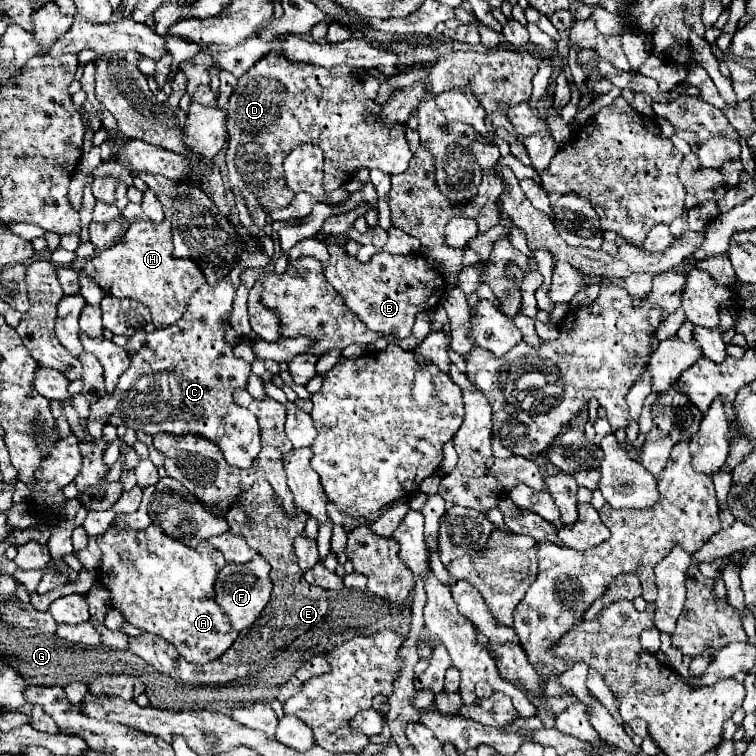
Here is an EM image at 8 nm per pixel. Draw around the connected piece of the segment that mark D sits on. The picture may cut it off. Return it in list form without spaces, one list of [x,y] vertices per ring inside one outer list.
[[[280,48],[268,52],[264,58],[260,58],[260,62],[256,62],[256,66],[252,66],[252,70],[248,70],[242,78],[238,78],[238,86],[230,96],[228,116],[226,116],[228,122],[226,162],[228,162],[228,178],[232,192],[244,194],[244,198],[248,200],[248,208],[260,206],[264,210],[272,210],[288,206],[294,194],[286,186],[282,162],[298,144],[304,142],[318,144],[324,152],[322,186],[328,192],[334,192],[336,188],[344,186],[360,166],[366,166],[370,170],[378,168],[390,176],[406,172],[408,162],[412,160],[412,152],[404,136],[404,126],[398,124],[392,130],[384,128],[382,124],[368,126],[362,116],[364,110],[380,112],[380,106],[364,94],[362,78],[358,78],[350,66],[324,70],[320,66],[306,62],[290,62]]]

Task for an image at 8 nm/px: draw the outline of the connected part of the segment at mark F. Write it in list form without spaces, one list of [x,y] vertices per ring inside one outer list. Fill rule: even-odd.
[[[260,554],[248,564],[232,564],[232,562],[228,562],[218,572],[216,584],[214,584],[216,602],[228,614],[232,628],[244,630],[244,628],[252,626],[252,622],[260,616],[260,612],[268,604],[270,592],[272,592],[272,580],[270,580],[268,574],[270,574],[270,566]]]

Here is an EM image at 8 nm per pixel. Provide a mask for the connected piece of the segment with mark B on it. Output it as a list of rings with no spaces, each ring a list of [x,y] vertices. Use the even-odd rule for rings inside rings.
[[[328,246],[330,260],[324,264],[324,276],[336,290],[340,290],[348,302],[348,308],[360,316],[360,320],[374,332],[382,332],[394,338],[408,338],[414,326],[416,314],[434,308],[444,290],[444,278],[430,270],[430,264],[420,254],[410,256],[374,256],[368,264],[356,262],[356,258],[344,252],[344,246]],[[344,276],[350,276],[344,286]],[[356,280],[356,288],[352,282]]]

